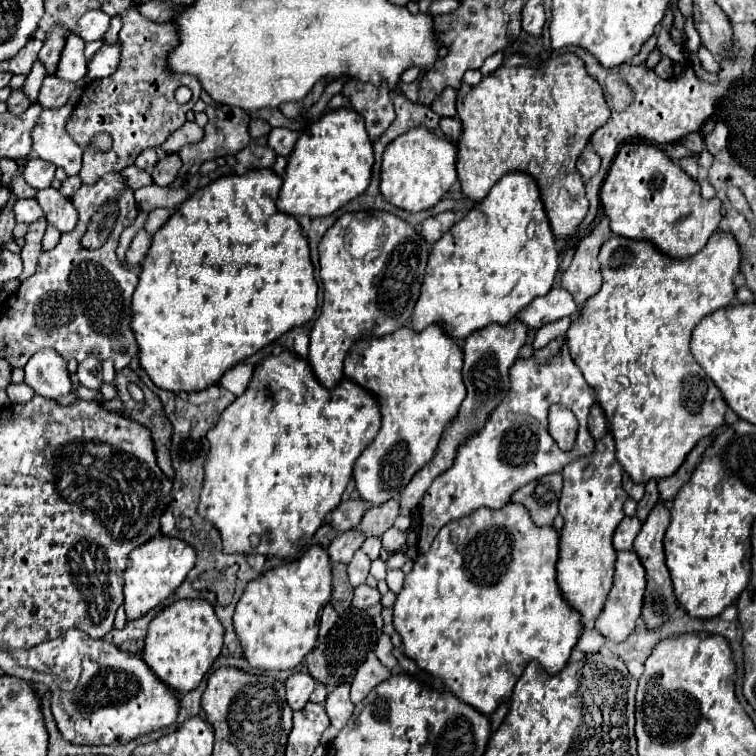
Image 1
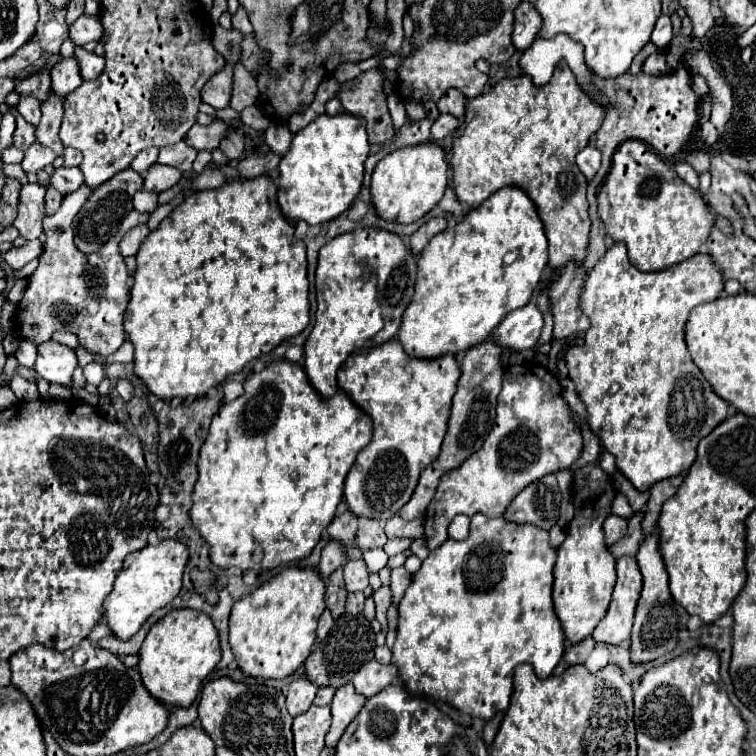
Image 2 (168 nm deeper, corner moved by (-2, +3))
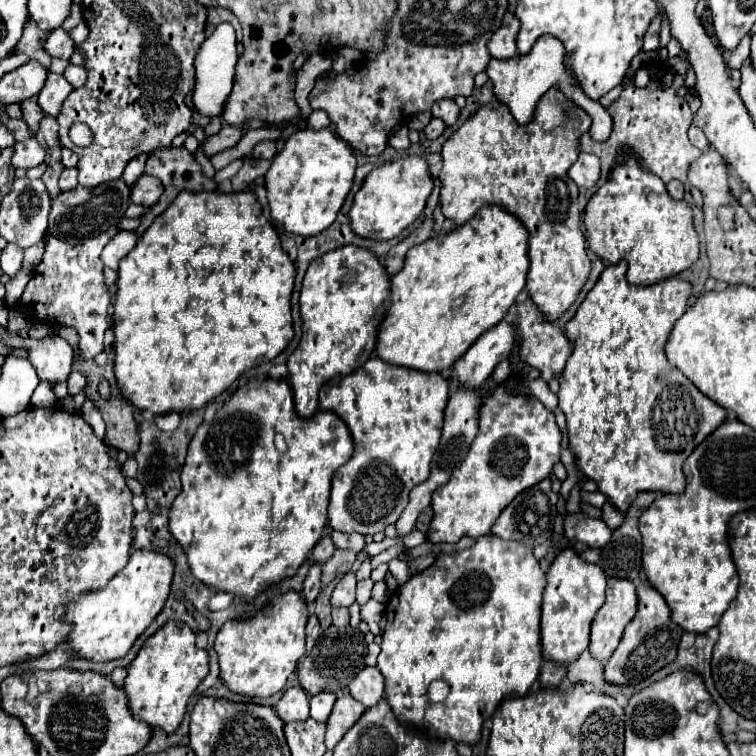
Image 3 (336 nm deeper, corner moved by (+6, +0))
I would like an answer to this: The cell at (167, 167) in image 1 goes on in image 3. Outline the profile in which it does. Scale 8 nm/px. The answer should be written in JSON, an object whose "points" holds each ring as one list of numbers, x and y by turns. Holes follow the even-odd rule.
{"points":[[148,174,138,178,136,184,132,186,132,192,130,192,130,200,134,204,144,206,144,208,154,206,160,196,162,196,162,184,158,182,158,178,150,178]]}

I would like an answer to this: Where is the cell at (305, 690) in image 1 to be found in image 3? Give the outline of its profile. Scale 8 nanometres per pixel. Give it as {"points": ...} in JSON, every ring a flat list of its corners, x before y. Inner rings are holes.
{"points":[[300,686,288,688,276,704,276,714,282,718,282,722,308,720,308,694]]}

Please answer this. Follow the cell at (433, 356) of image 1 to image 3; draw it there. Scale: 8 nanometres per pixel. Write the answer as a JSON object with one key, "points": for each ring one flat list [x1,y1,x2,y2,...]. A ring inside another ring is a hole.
{"points":[[370,358,366,362,366,366,358,368,358,372,354,374,348,374,346,378,338,378,338,380,332,380,326,388,326,394,324,394,324,386,322,386,322,394,318,398,318,410,326,410,326,412,334,412,338,414,350,434,352,434,352,440,354,440,354,454,352,458,334,472,334,478,332,478,332,492,330,492,330,506,328,506,328,526,332,530,338,530,338,532,358,532,358,534,364,534,364,536,374,536,376,532,382,532,388,524,396,524,396,520,400,518,402,510,406,508,408,504,408,494,410,490,424,482,430,474,430,462,432,462,432,454,440,442,440,434,442,434,442,418,444,418,444,408,446,408,446,402,448,402,448,380,442,376,442,374,422,374,418,370,410,370,410,368,402,368,402,366,392,366,392,364,386,364,382,362,380,358]]}

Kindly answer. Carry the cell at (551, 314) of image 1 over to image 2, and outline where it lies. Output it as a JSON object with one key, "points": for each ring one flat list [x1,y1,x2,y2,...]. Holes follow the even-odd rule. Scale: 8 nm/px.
{"points":[[528,303,518,311,510,311,506,319,494,329,494,339,508,349,532,349,544,327,544,315,536,303]]}

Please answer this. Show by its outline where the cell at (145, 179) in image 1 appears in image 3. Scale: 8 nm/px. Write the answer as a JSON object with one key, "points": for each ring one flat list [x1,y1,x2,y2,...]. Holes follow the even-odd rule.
{"points":[[118,178,114,182,104,182,96,188,76,186,74,190,60,192,52,198,52,210,50,210,50,224,48,232,60,240,80,242,92,236,98,236,106,232,110,226,116,226,130,204,130,188]]}

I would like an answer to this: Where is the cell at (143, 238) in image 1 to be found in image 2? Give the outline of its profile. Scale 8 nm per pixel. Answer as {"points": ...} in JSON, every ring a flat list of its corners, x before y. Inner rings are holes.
{"points":[[138,225,138,227,130,229,122,237,122,241,120,241,120,253,122,253,122,257,136,255,138,249,140,249,140,245,142,245,142,241,148,237,148,233,150,233,150,229,146,225]]}

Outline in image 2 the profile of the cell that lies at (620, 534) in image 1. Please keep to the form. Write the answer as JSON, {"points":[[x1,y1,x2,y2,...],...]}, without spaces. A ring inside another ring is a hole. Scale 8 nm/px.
{"points":[[610,515,604,523,604,533,606,533,606,543,614,545,616,541,620,541,628,531,628,521,624,517,618,515]]}

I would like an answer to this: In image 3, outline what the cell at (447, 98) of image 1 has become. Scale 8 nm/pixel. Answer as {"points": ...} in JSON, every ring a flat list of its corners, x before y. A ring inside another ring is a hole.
{"points":[[448,98,438,100,432,106,432,116,440,118,446,126,454,126,456,120,458,120,458,114,460,114,460,108,456,106,454,100,448,100]]}

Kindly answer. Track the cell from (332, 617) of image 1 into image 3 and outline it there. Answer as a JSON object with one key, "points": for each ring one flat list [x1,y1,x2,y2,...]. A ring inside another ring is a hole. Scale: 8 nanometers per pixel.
{"points":[[310,614,308,624,306,624,306,646,308,646,308,650,310,650,310,646,314,646,314,642,318,640,318,636,320,636,318,618,314,614]]}

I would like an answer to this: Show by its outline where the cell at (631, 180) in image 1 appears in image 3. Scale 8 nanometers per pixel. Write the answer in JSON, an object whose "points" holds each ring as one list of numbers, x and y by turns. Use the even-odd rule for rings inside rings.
{"points":[[630,156,614,168,610,180,588,200,584,228,588,232,588,250,608,264,626,260,626,278,636,286,674,278,698,260,698,236,692,226,690,206,684,200,674,202,666,194,664,182,648,170,638,170,638,162]]}

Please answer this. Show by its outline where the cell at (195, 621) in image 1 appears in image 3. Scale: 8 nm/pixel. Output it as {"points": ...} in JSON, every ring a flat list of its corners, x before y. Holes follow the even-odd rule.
{"points":[[166,622,166,626,162,626,154,636,150,636,144,642,142,650,138,652,134,662,128,666,128,676,126,676,126,684,124,684,124,692,128,696,128,708,134,718,146,722,152,728,160,728,160,730,172,734,182,724,182,718,188,708,188,700,194,694,194,690,198,688,198,684,206,678,206,674,208,674,208,654,206,654,206,650,200,650,196,646,196,634,188,626]]}

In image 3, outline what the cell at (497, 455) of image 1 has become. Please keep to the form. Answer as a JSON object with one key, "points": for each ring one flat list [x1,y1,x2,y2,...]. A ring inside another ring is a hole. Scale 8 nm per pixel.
{"points":[[498,386,496,392,484,402,480,408,480,420,478,420,478,434,462,460,462,464,454,470,448,484,438,488,432,494,432,508,434,518,430,522,428,530,428,542,430,544,442,544,442,542,458,542,462,536,478,538,490,532,494,520,502,510,518,496,522,490,538,484,540,480,548,478,554,464,560,462,560,428,554,420,554,414,544,408,544,404,536,398,514,394,508,386]]}

